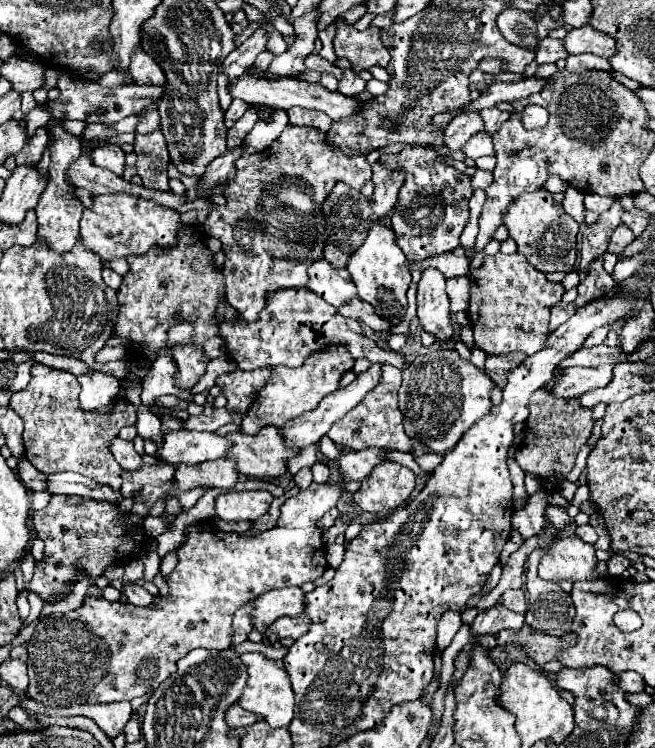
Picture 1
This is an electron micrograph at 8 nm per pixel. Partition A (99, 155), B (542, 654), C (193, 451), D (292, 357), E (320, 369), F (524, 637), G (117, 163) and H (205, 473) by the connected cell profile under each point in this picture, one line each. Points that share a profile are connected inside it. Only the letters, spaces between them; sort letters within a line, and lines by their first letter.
A G
B F
C
D
E
H

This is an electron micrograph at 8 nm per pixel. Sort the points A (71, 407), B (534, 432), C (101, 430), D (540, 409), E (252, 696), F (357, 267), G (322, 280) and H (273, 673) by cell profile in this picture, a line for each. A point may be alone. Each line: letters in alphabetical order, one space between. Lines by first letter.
A C
B D
E H
F
G

